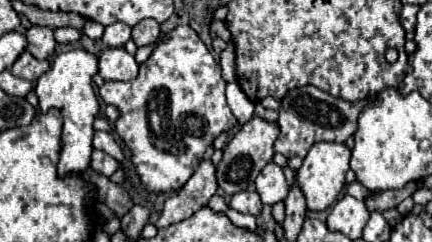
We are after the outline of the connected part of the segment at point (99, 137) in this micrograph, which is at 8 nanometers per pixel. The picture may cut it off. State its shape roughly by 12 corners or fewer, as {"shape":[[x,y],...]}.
{"shape":[[95,131],[93,147],[121,160],[124,152],[112,135]]}

